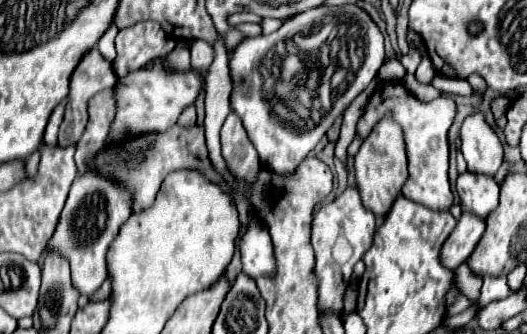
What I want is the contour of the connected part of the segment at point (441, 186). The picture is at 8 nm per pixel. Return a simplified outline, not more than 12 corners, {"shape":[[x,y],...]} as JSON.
{"shape":[[381,82],[357,132],[391,114],[403,128],[409,200],[449,210],[447,130],[455,102],[419,102]]}

